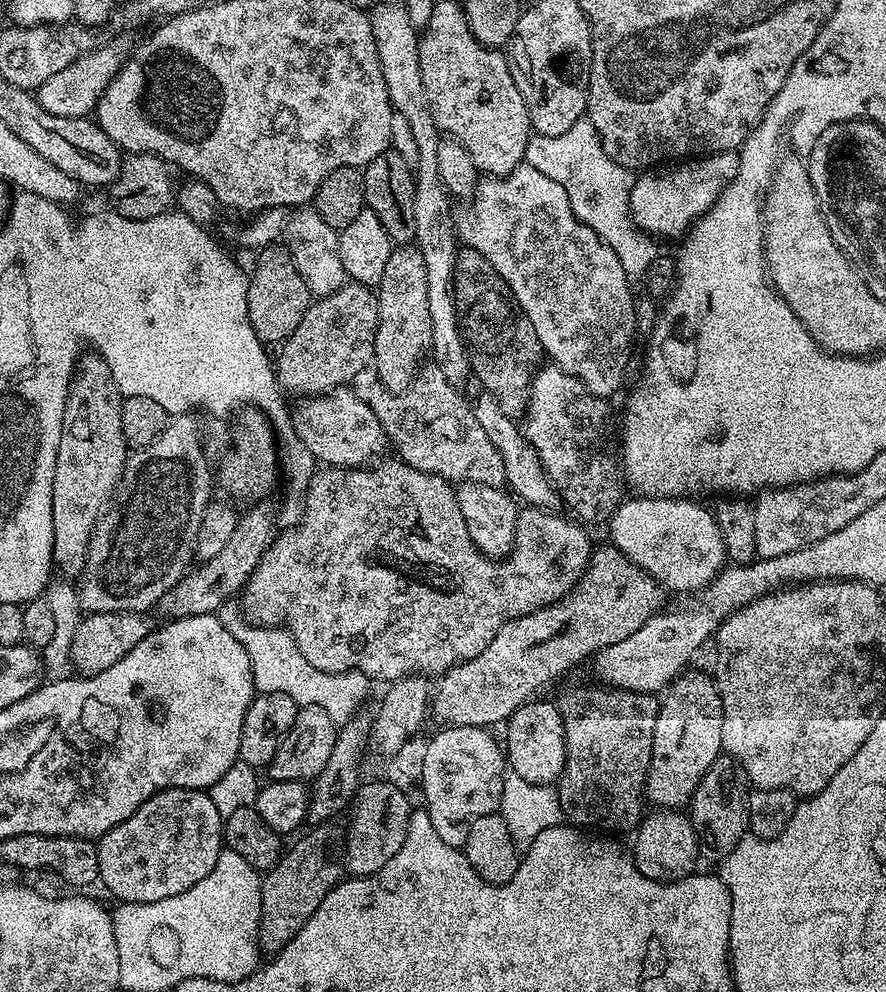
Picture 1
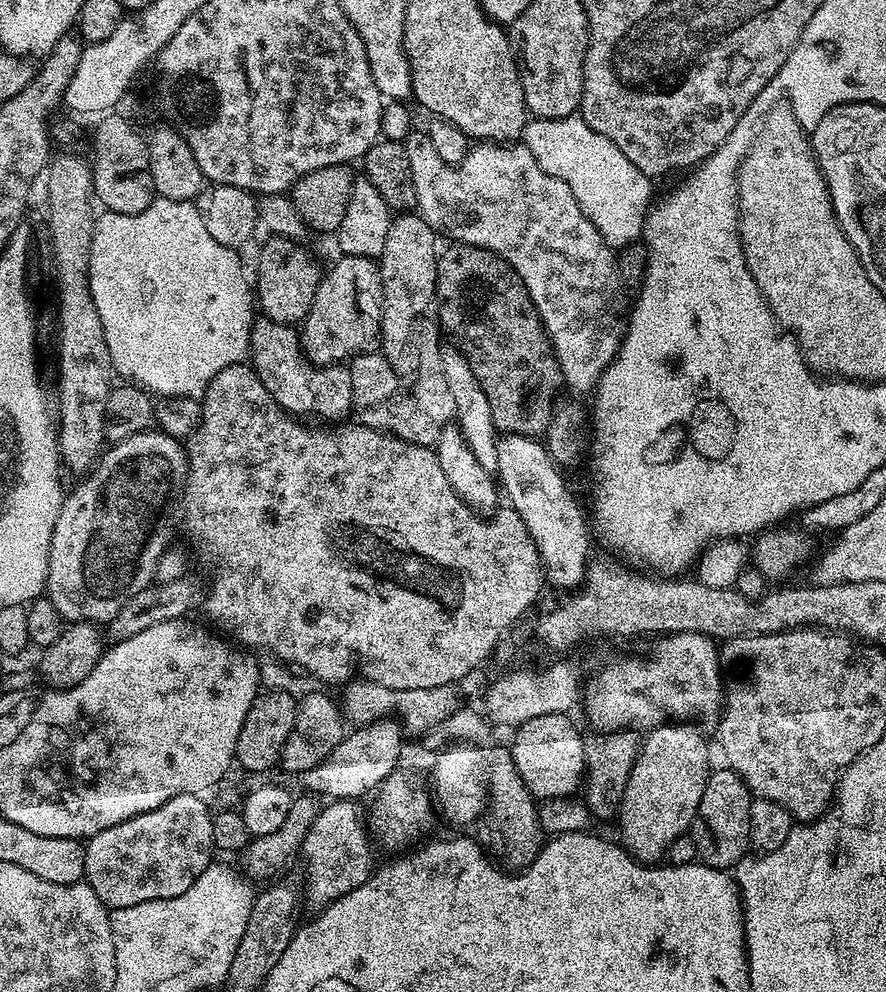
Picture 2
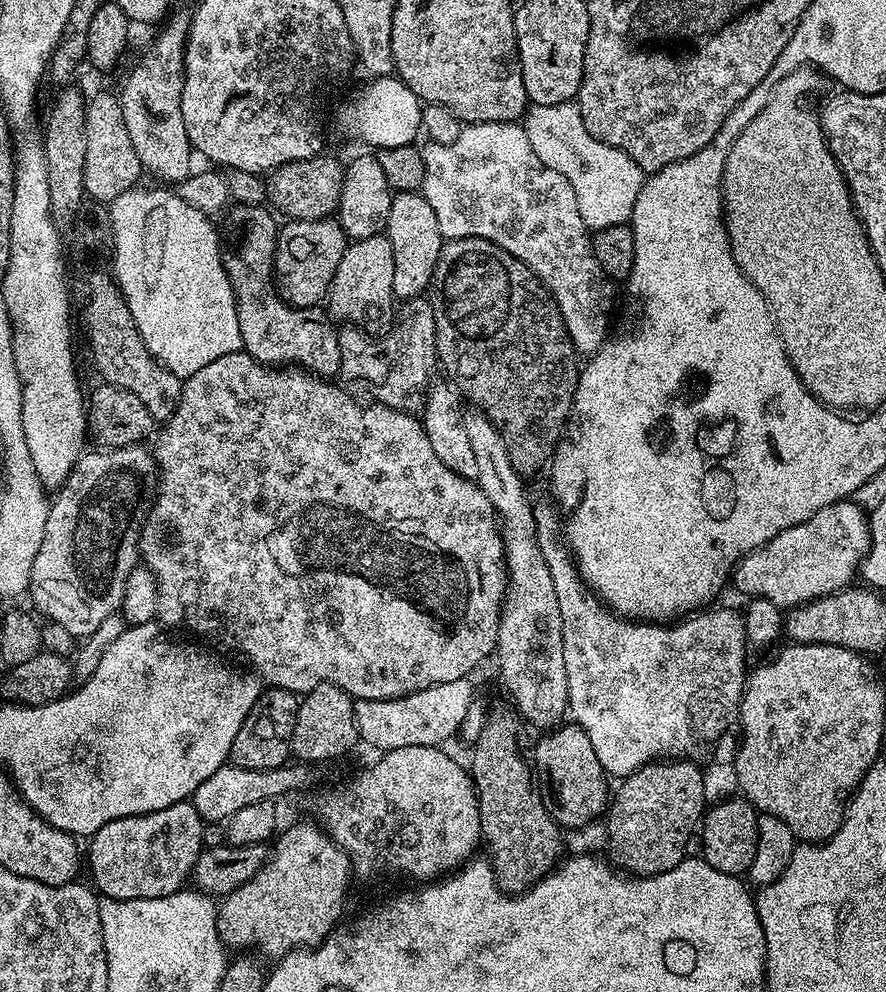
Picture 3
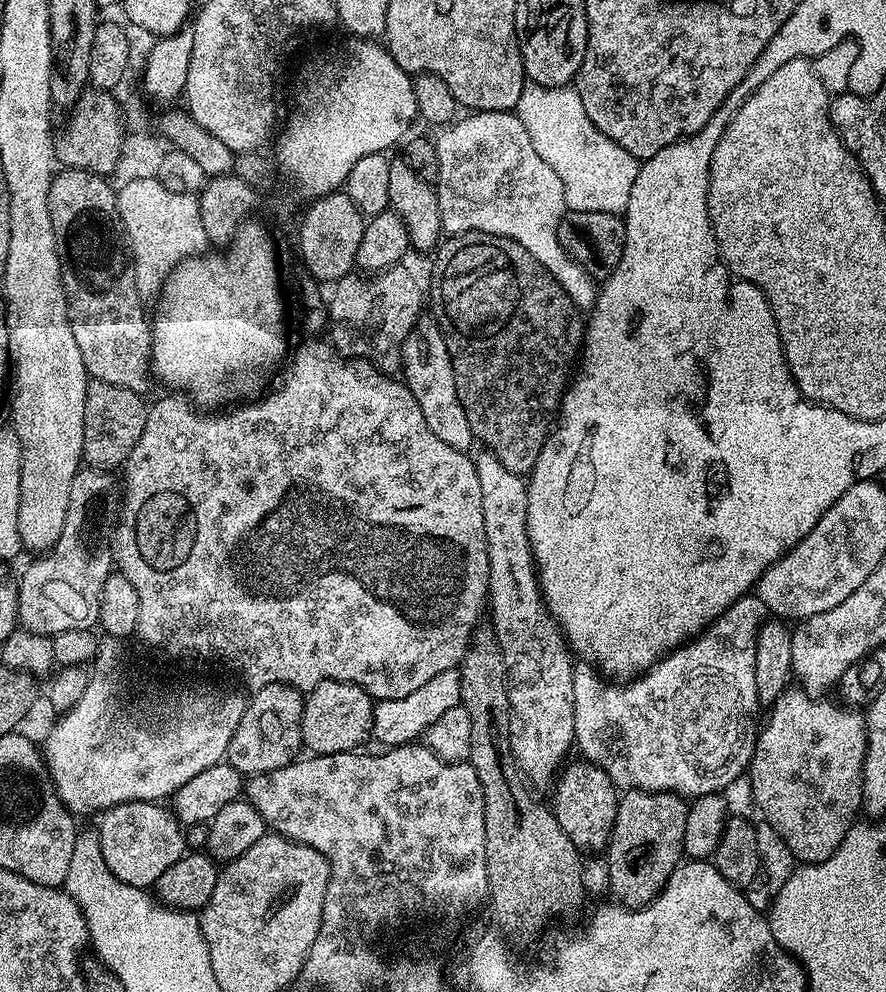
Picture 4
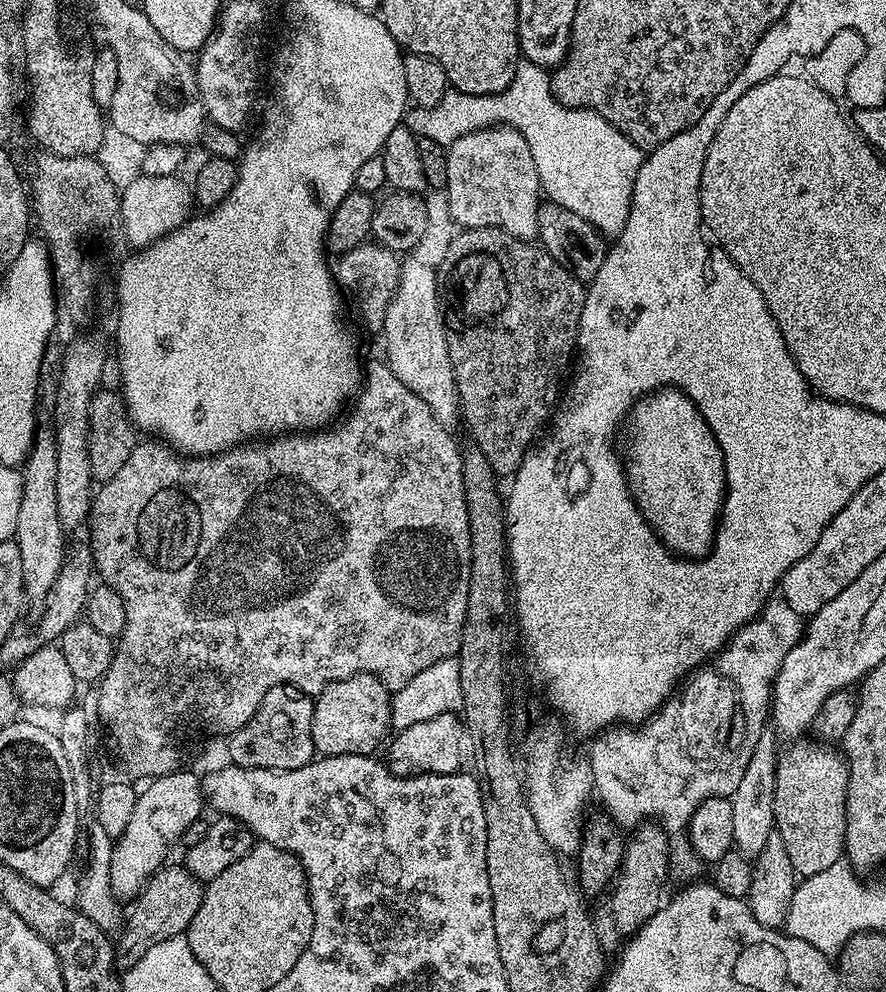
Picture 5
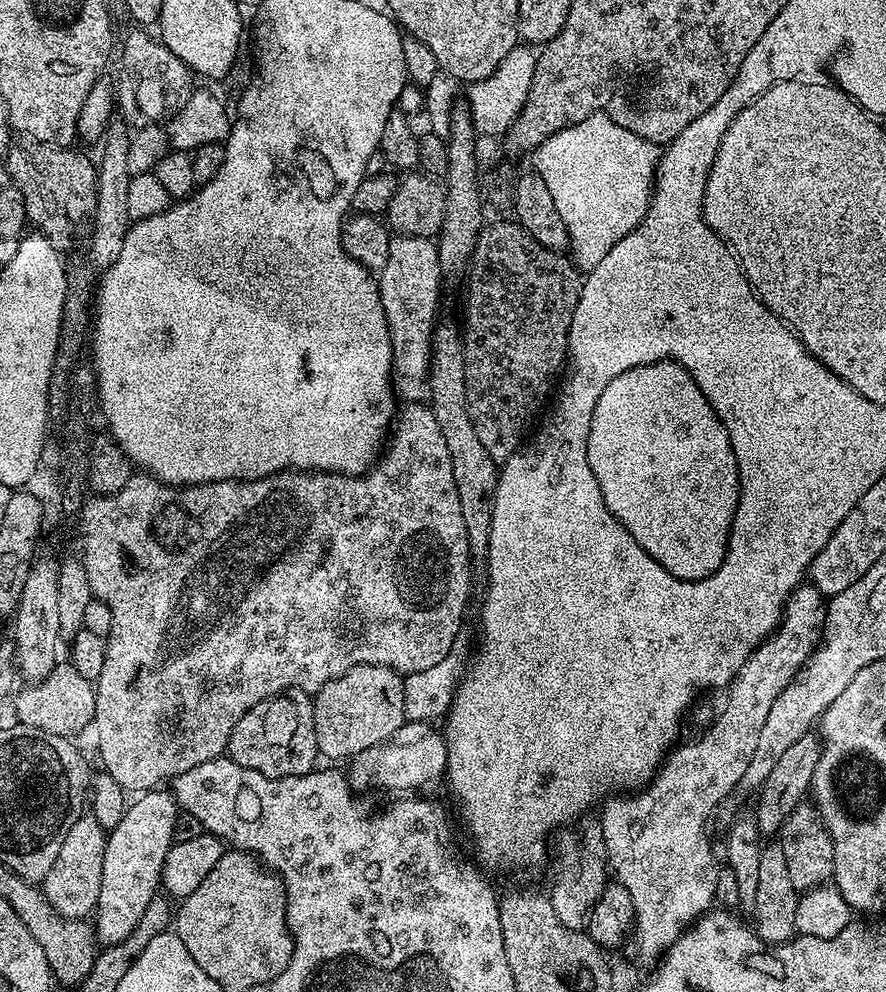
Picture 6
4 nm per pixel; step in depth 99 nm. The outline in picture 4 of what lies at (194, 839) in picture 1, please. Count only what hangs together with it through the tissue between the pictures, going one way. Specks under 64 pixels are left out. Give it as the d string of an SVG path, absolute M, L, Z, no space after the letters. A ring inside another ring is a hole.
M135 800L108 808L99 817L98 822L107 828L107 846L104 849L109 855L107 864L112 864L112 872L117 873L122 882L135 888L151 889L187 851L185 825L180 823L171 807L164 806L160 802Z

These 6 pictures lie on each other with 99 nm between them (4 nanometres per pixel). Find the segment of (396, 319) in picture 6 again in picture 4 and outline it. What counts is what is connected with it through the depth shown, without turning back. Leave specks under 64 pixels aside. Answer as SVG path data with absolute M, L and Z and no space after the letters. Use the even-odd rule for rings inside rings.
M435 319L424 320L415 330L409 331L404 338L402 349L402 361L404 360L403 383L408 385L408 389L414 394L418 402L418 410L422 410L422 418L426 418L426 426L430 426L435 436L441 442L446 442L446 446L454 446L454 450L468 452L471 444L474 444L474 437L470 430L470 422L466 422L466 410L462 410L462 402L458 402L458 390L454 386L454 366L450 362L450 354L446 350L444 335L440 333L440 327L436 325Z

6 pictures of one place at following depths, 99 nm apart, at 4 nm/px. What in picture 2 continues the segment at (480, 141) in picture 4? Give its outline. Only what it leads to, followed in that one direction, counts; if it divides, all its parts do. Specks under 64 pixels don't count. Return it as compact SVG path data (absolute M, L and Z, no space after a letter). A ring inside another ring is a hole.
M409 131L402 143L406 150L406 158L410 158L410 174L414 178L414 194L416 195L416 208L419 216L441 237L449 236L447 239L457 244L469 244L490 250L503 258L516 271L518 278L526 286L526 290L538 310L540 321L544 324L548 339L552 342L552 349L560 363L560 372L564 375L564 384L567 387L572 387L576 392L591 393L595 389L596 383L602 378L602 374L610 366L612 359L616 357L616 352L620 349L620 344L624 340L626 331L624 295L626 295L626 289L620 283L620 272L616 269L616 256L613 249L609 248L608 243L602 238L602 234L598 234L594 222L590 222L590 218L586 218L586 214L578 206L578 202L574 198L574 190L570 190L570 186L566 186L566 182L562 182L562 178L554 178L550 174L546 174L546 170L542 170L542 166L538 166L538 162L534 162L534 154L530 154L530 150L523 142L508 142L505 144L476 142L469 147L468 156L461 164L447 164L442 162L442 157L434 151L434 146L430 146L427 131L416 131Z

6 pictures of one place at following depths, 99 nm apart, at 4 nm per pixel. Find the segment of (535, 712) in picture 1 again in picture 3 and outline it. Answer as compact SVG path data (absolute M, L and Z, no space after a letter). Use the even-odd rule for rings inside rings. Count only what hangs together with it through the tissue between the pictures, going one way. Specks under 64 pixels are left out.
M564 722L551 730L545 731L544 736L536 744L536 760L534 756L534 775L540 797L552 819L561 829L586 826L590 822L600 820L605 815L610 803L610 777L605 772L602 762L598 762L598 754L594 754L594 746L590 746L590 738L586 738L586 730L582 730L575 722Z

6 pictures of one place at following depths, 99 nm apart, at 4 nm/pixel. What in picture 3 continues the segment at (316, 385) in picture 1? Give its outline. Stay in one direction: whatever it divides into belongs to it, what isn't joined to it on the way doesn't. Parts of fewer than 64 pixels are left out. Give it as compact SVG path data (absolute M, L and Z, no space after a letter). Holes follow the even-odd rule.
M387 235L353 240L344 249L338 270L334 270L334 278L330 282L326 297L327 311L337 321L344 320L340 322L362 328L369 334L383 333L393 319L393 286L394 250L390 246ZM388 319L390 319L389 324Z

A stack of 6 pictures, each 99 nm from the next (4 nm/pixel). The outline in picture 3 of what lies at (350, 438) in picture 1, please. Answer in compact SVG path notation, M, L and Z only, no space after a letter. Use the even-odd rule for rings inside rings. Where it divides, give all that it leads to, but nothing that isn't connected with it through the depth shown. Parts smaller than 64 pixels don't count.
M236 204L233 209L232 213L230 213L231 211L227 213L227 216L229 215L228 236L226 232L222 240L222 255L224 269L228 272L230 286L234 290L236 299L238 330L243 351L250 353L259 364L299 366L321 378L339 377L342 350L340 349L340 333L333 317L320 306L294 308L283 296L278 294L274 283L277 217L267 207L258 204Z

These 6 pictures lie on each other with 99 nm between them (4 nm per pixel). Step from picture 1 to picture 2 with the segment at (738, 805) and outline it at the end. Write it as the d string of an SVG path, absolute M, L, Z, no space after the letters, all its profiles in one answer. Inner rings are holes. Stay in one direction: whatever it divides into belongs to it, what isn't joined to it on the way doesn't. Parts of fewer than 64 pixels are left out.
M727 766L709 771L706 790L702 790L702 802L693 818L690 838L696 847L699 863L712 868L735 869L736 863L749 855L752 839L750 838L750 806L754 797L744 779Z

